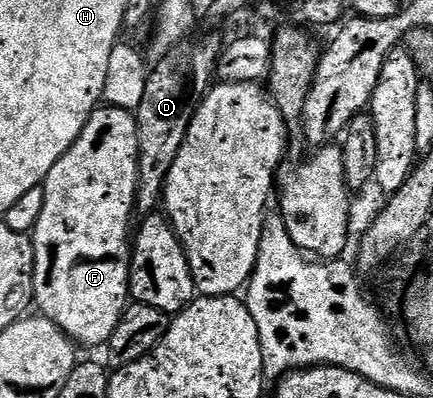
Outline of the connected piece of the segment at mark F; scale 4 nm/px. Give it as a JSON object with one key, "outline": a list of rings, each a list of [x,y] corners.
{"outline":[[[98,107],[87,119],[83,131],[75,139],[75,143],[63,154],[51,167],[51,171],[45,177],[43,188],[43,209],[39,211],[39,221],[35,223],[31,234],[33,242],[33,296],[32,300],[42,314],[54,321],[64,331],[65,336],[72,339],[78,346],[97,345],[104,346],[105,341],[119,327],[119,319],[125,313],[130,304],[129,295],[129,267],[131,264],[131,225],[129,229],[129,216],[134,216],[137,203],[137,156],[139,155],[139,135],[137,134],[137,119],[130,110],[115,109],[112,107]]]}

